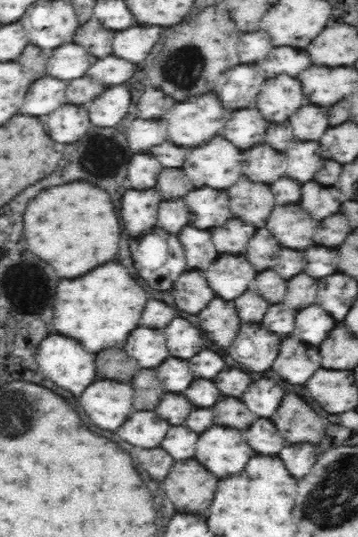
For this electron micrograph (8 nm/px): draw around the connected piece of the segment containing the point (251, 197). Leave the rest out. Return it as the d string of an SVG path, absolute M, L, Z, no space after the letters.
M244 177L234 187L228 187L228 195L232 217L238 217L244 223L252 223L254 227L264 227L272 207L276 205L274 193L268 185L252 183Z

